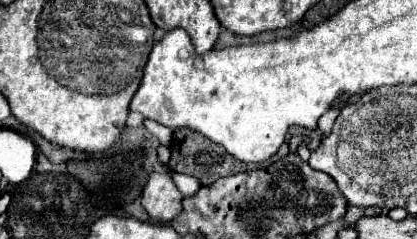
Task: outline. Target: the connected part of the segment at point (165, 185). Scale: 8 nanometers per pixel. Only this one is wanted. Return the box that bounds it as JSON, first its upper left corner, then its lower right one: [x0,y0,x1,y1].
[141,173,183,223]

